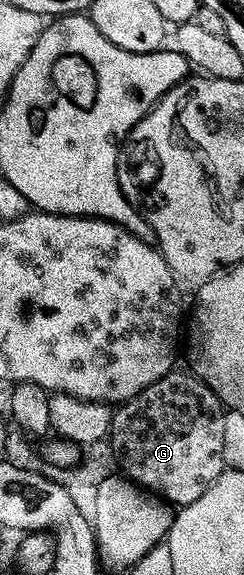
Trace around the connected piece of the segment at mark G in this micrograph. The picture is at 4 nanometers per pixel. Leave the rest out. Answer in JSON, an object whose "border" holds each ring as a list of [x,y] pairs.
{"border":[[[168,373],[113,412],[108,437],[121,472],[173,506],[189,505],[226,467],[222,455],[223,414],[217,396],[192,374]]]}

